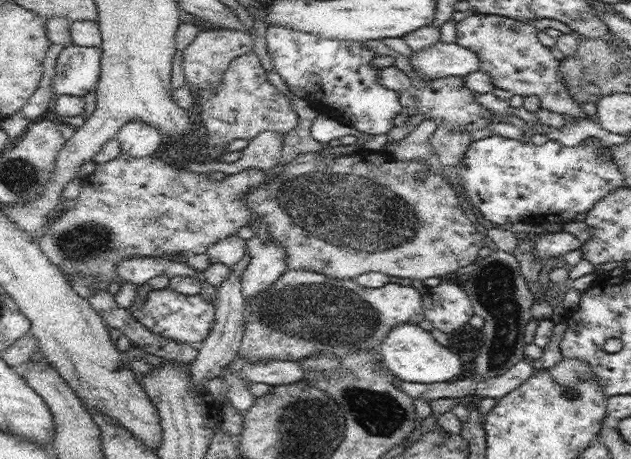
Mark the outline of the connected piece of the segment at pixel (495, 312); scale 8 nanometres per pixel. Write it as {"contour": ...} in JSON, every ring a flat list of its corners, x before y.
{"contour":[[486,251,480,255,478,263,468,269,468,279,460,283,460,287,466,291,474,315,484,319,482,335,484,345,476,355,474,363,474,377,478,379,494,379,502,377,508,369,512,369,518,361,530,361,524,355,524,327,532,319,530,317,530,305,534,297,530,295,526,287,526,279,520,273,520,265,514,255,504,251]]}

